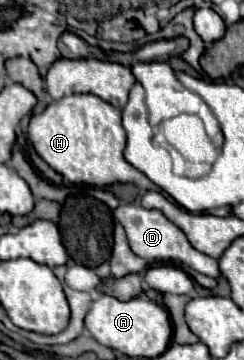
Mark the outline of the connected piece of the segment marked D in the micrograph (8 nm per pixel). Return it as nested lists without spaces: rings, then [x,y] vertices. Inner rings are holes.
[[[121,204],[115,212],[115,218],[123,224],[125,232],[127,232],[127,238],[129,238],[129,246],[131,250],[141,256],[141,258],[147,258],[147,260],[175,260],[175,262],[181,262],[205,276],[211,276],[211,278],[219,278],[221,272],[219,272],[219,262],[207,254],[201,254],[197,252],[189,240],[185,238],[185,234],[171,222],[163,216],[163,212],[159,210],[147,210],[143,206],[135,206],[135,204]]]

